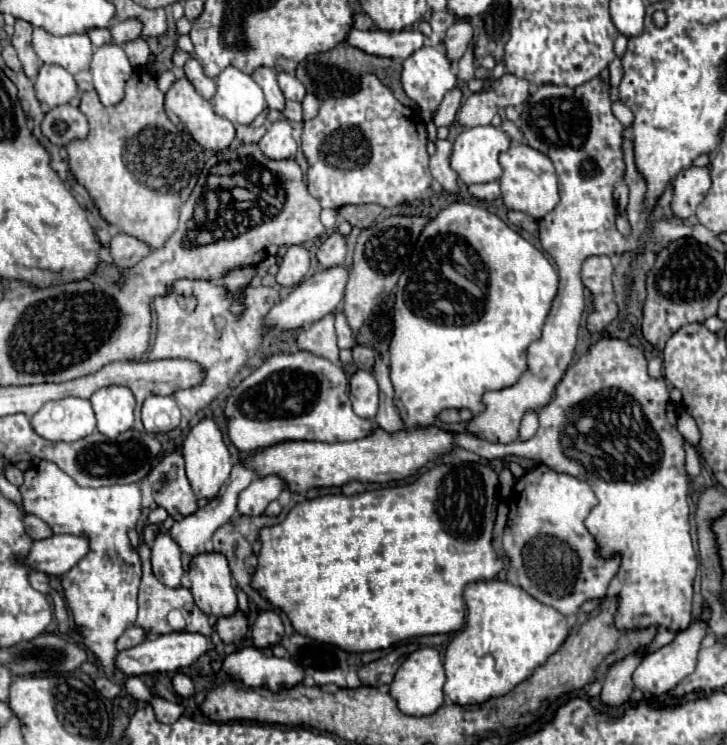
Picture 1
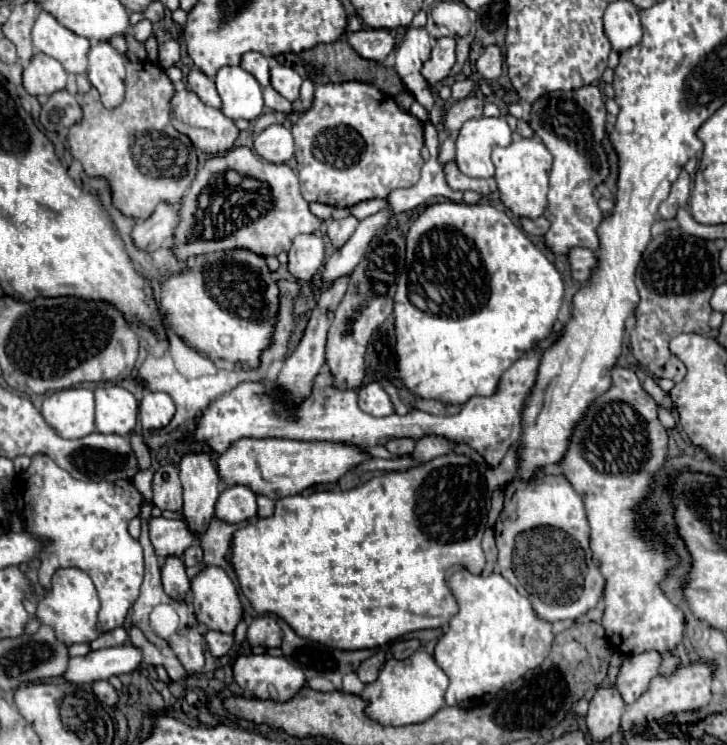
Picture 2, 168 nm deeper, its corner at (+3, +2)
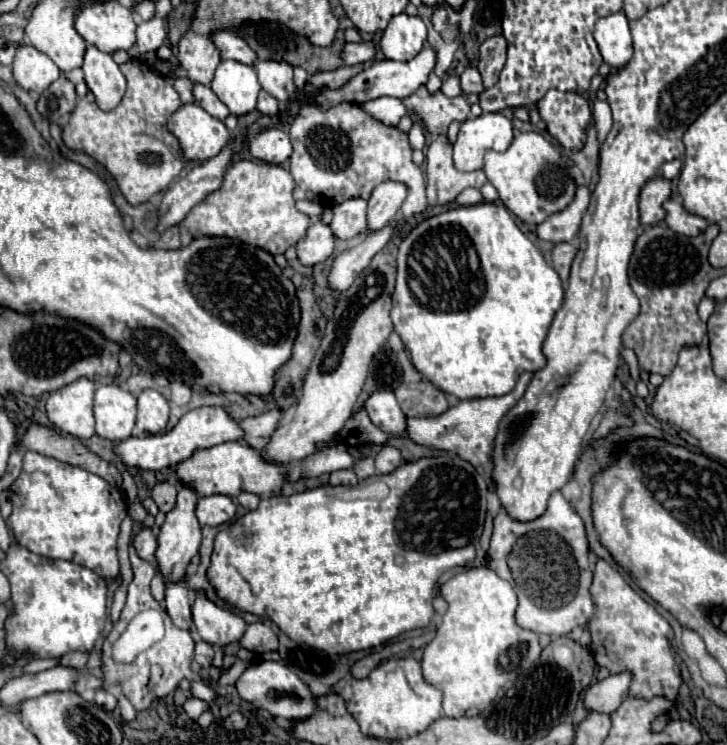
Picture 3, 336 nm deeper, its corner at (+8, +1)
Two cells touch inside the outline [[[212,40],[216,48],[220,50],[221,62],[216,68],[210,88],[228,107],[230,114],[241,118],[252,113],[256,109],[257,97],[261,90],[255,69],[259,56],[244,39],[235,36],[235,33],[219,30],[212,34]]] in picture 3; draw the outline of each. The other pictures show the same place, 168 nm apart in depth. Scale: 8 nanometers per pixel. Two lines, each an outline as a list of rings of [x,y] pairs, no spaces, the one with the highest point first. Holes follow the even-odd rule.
[[[222,30],[212,34],[216,48],[220,50],[221,60],[236,60],[247,66],[255,67],[259,56],[248,46],[244,39],[235,36],[235,33]]]
[[[221,60],[210,85],[230,114],[238,118],[256,109],[261,90],[255,67],[236,60]]]

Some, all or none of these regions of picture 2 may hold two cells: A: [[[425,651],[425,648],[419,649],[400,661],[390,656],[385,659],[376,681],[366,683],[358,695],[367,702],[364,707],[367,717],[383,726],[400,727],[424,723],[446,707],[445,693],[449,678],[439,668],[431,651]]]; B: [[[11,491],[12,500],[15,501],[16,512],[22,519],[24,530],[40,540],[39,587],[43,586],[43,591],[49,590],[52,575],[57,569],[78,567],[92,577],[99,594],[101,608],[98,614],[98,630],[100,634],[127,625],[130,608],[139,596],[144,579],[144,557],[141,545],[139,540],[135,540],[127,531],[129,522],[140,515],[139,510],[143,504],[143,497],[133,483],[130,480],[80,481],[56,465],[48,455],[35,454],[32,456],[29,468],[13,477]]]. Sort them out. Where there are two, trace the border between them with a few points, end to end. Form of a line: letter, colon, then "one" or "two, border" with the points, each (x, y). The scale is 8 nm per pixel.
A: one
B: one

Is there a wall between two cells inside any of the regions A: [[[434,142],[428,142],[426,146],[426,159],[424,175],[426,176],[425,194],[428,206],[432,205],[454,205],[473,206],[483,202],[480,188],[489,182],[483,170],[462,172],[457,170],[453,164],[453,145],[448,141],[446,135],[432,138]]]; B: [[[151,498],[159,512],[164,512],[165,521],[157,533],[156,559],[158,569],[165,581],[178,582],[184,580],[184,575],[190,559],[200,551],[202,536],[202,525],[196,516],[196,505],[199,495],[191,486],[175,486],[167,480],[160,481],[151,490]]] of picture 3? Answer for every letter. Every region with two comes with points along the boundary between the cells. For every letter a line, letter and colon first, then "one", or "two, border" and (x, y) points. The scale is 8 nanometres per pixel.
A: two, border (479, 189), (471, 186), (466, 187), (454, 199), (454, 204)
B: two, border (179, 486), (174, 505), (165, 513)

